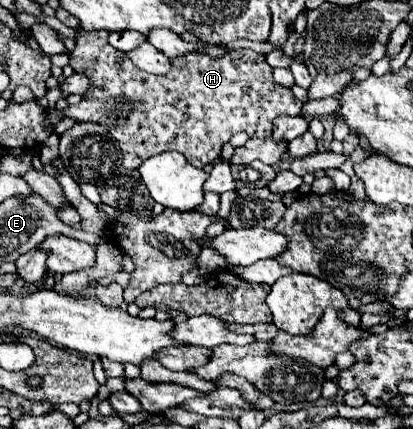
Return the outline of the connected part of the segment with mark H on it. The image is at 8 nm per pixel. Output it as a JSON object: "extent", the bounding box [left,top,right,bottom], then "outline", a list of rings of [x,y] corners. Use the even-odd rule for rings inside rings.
{"extent":[47,31,303,169],"outline":[[[79,31],[77,47],[69,53],[69,59],[71,59],[71,67],[75,69],[75,73],[81,73],[81,75],[85,75],[85,77],[89,79],[89,89],[87,89],[87,93],[83,95],[81,103],[77,103],[77,105],[67,105],[65,109],[53,109],[53,111],[49,111],[49,113],[47,113],[47,121],[49,121],[53,127],[55,127],[63,117],[71,117],[71,119],[75,119],[75,121],[99,123],[101,127],[107,129],[109,135],[113,135],[113,137],[117,139],[117,143],[119,143],[119,147],[121,147],[121,153],[123,153],[123,167],[127,167],[127,169],[137,169],[145,159],[153,157],[155,153],[163,153],[163,151],[179,151],[193,167],[205,167],[207,163],[215,161],[215,159],[221,155],[223,145],[225,145],[235,133],[245,131],[249,137],[267,139],[267,137],[271,137],[273,119],[275,119],[275,117],[279,117],[279,115],[299,115],[299,113],[301,113],[301,107],[303,107],[303,103],[301,103],[299,99],[295,99],[295,95],[293,95],[291,89],[285,89],[285,87],[281,87],[281,85],[277,85],[277,83],[273,81],[273,75],[271,75],[273,69],[267,65],[265,55],[261,55],[261,53],[257,53],[257,51],[253,51],[253,49],[245,49],[245,51],[243,51],[243,49],[239,49],[239,51],[227,51],[227,53],[225,53],[223,57],[219,57],[219,59],[213,59],[213,57],[209,57],[207,53],[201,53],[201,51],[193,51],[193,53],[185,53],[183,57],[171,59],[171,71],[169,71],[169,73],[165,73],[165,75],[149,75],[149,73],[137,69],[137,67],[131,63],[131,59],[127,59],[121,51],[113,49],[113,47],[107,43],[107,33],[105,33],[105,31],[101,31],[101,33],[85,33],[85,31]]]}

